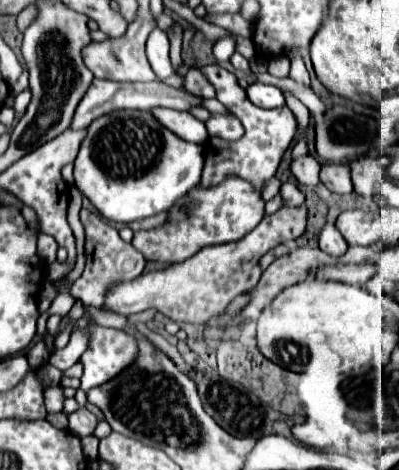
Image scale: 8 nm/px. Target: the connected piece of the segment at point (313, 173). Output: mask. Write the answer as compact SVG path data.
M303 156L303 158L291 162L291 172L301 186L307 186L309 190L313 190L319 184L321 164L311 156Z

